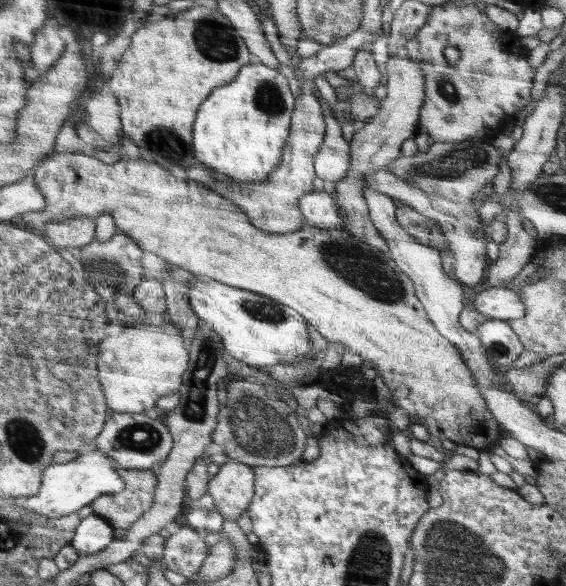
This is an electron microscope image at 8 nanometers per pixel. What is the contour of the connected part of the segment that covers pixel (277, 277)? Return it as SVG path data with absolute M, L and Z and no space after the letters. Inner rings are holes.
M53 151L34 166L31 174L36 188L44 196L45 205L42 210L22 213L16 220L19 226L34 230L47 222L62 222L63 220L76 218L77 216L89 216L96 219L102 213L109 212L114 219L117 230L122 230L124 234L130 235L136 242L140 242L140 247L142 247L144 252L155 254L158 258L167 261L168 265L176 264L176 266L180 266L180 268L188 270L188 272L201 278L214 279L228 286L249 290L250 292L273 298L274 301L281 302L293 308L302 318L307 320L309 326L313 326L322 337L325 337L327 342L342 344L345 347L345 352L358 354L362 358L362 362L370 362L372 368L380 374L382 382L384 382L383 385L388 386L390 389L392 394L390 399L391 404L404 409L404 412L409 416L418 417L420 424L423 424L427 428L430 435L436 441L451 440L457 445L462 444L478 450L489 450L489 448L498 444L501 438L508 436L503 426L492 417L492 413L488 409L488 403L484 401L484 395L480 395L480 391L476 388L476 379L472 377L472 371L468 371L468 364L464 363L460 351L444 336L440 335L438 330L432 325L423 304L419 298L416 298L413 282L401 272L400 268L389 257L388 252L384 253L380 249L371 248L366 242L356 239L343 229L333 231L305 225L291 233L266 233L263 230L257 229L249 221L249 216L232 201L220 196L217 192L212 192L200 182L174 177L170 171L158 163L143 159L141 156L135 159L125 157L118 162L106 164L92 157L89 151L80 152L80 154L57 153Z

